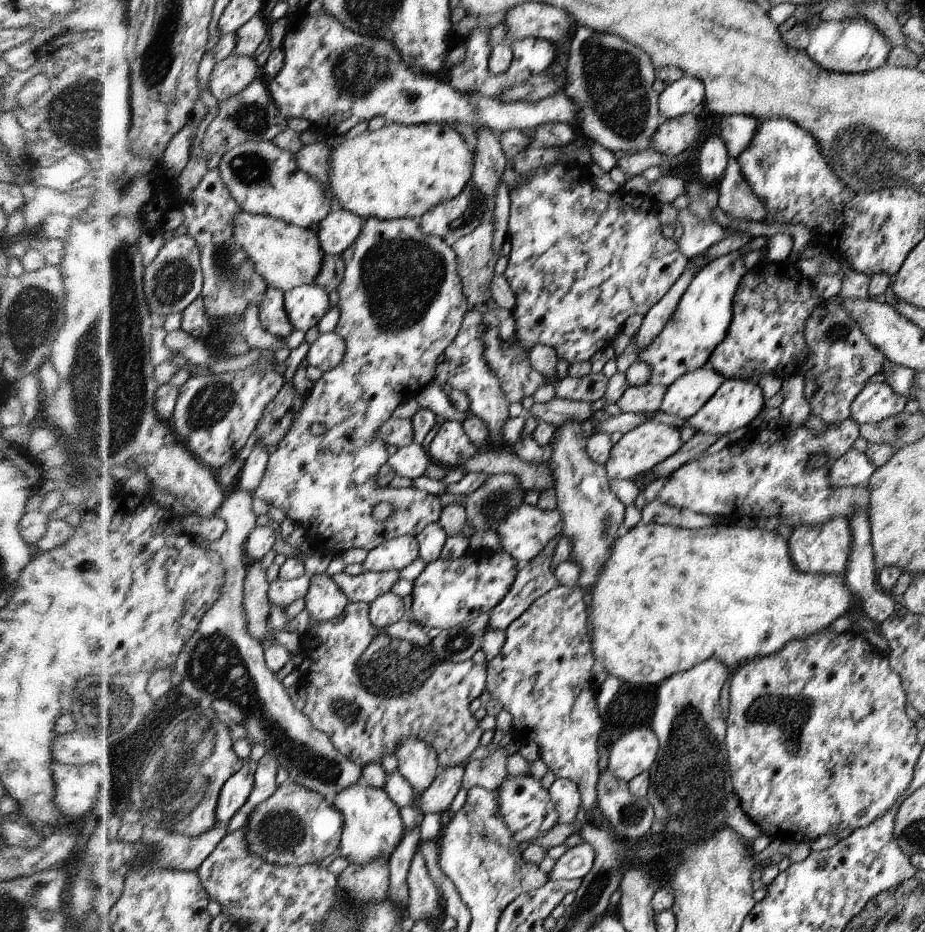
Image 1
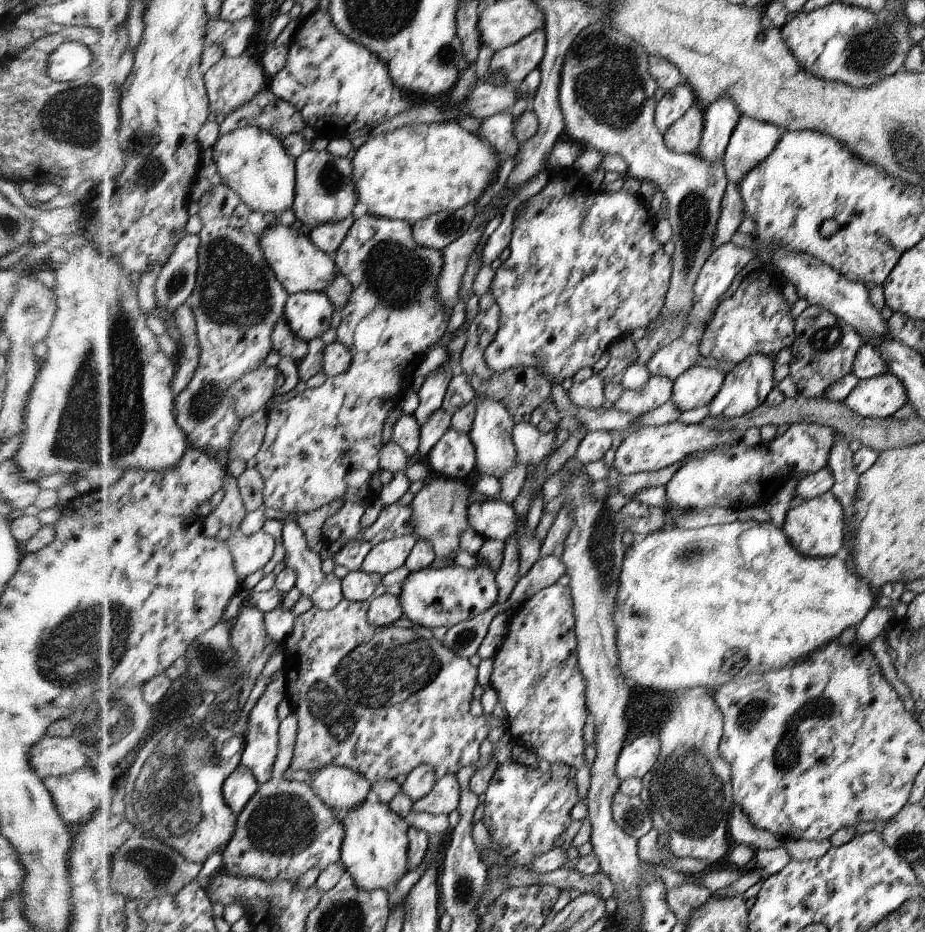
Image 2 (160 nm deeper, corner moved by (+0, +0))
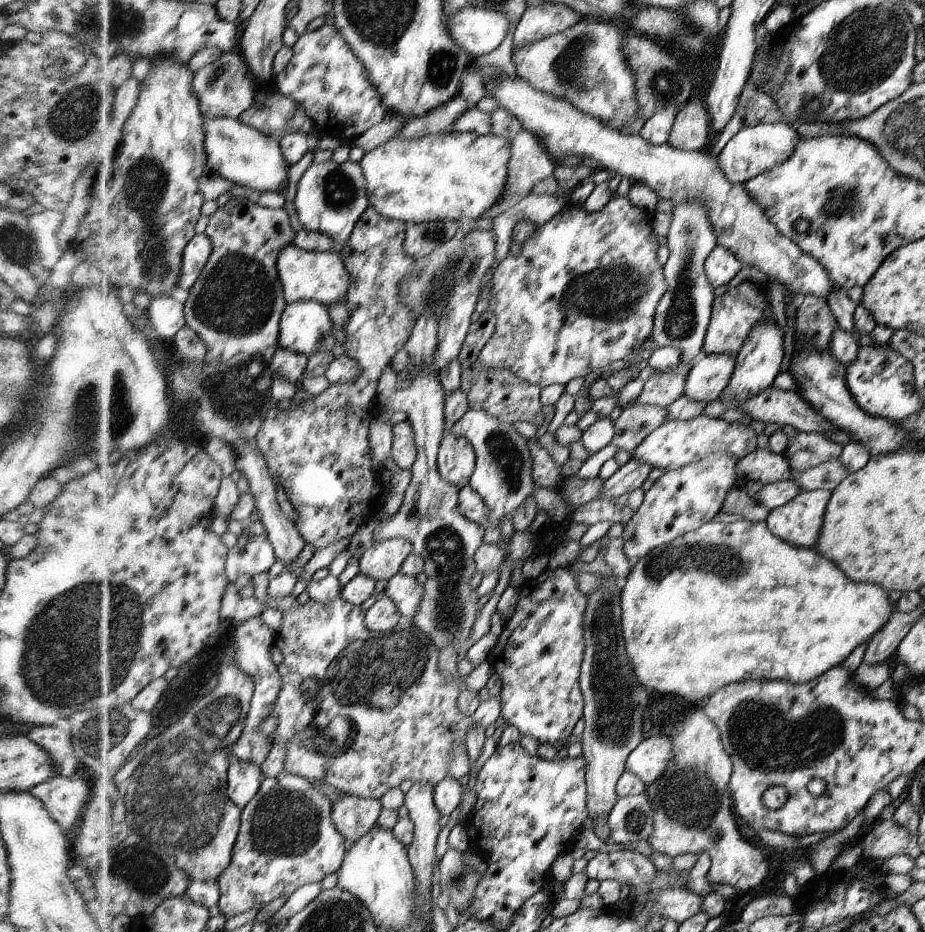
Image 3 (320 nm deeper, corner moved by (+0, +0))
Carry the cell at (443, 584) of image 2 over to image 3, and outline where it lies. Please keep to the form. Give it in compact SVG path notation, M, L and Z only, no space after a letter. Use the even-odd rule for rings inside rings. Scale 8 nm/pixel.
M400 572L388 580L384 596L391 598L399 609L402 618L411 620L422 598L423 584L421 577L413 577Z

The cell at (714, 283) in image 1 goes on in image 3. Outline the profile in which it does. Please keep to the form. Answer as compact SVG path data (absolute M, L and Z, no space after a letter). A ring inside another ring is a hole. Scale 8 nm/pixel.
M718 244L706 257L704 264L705 275L714 289L730 282L742 270L740 258L730 248Z

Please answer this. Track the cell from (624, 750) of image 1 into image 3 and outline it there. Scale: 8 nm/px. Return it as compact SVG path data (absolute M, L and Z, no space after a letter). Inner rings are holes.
M651 736L644 739L626 759L625 770L629 770L638 776L645 784L645 790L652 790L658 779L664 778L664 772L668 770L673 758L673 740L671 736Z

